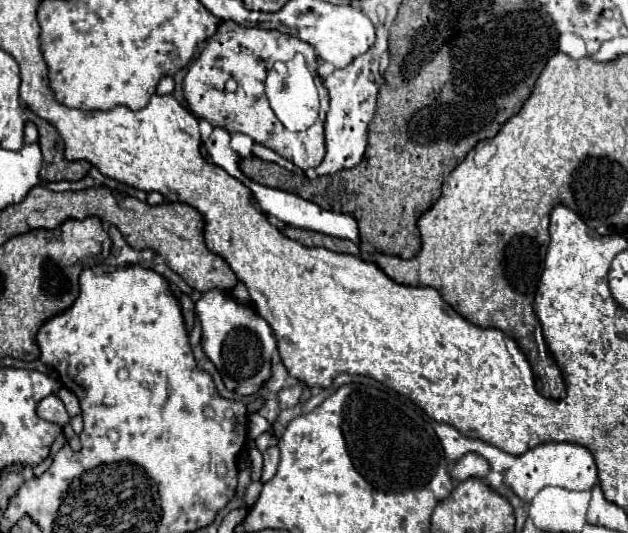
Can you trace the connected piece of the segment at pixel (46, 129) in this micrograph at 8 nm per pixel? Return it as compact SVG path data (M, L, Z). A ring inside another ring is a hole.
M26 109L26 117L38 127L38 133L40 133L38 145L44 155L42 181L80 181L90 169L90 163L88 161L66 161L64 143L58 131L48 121L34 115L30 109Z

